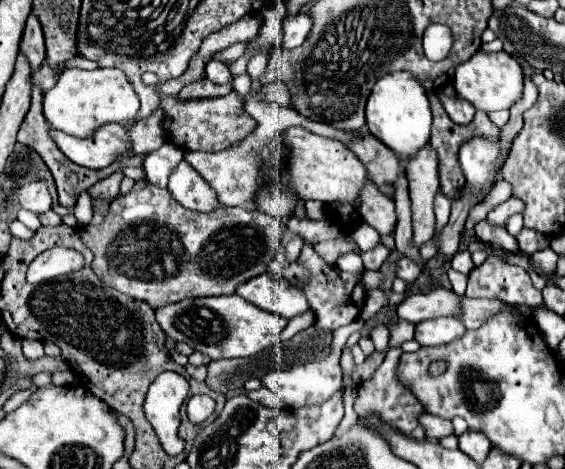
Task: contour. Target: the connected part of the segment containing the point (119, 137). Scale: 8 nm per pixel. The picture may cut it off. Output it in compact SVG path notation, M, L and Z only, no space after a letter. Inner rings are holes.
M104 124L94 136L86 138L74 138L52 128L50 138L66 158L84 168L106 168L128 146L128 134L122 124Z

